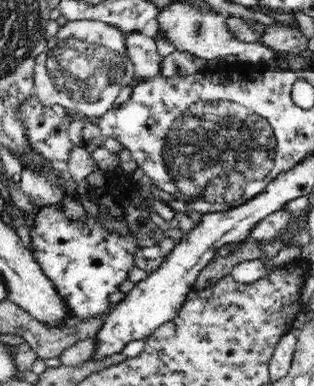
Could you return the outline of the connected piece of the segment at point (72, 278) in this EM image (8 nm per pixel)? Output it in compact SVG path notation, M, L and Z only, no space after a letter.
M61 202L49 207L39 207L35 213L35 225L30 228L33 243L31 254L39 262L39 266L43 267L43 272L53 280L55 288L70 307L69 317L63 319L65 323L59 323L57 328L74 326L81 320L109 310L109 295L115 293L118 287L128 280L129 269L135 266L135 255L141 256L139 244L132 231L128 229L128 234L122 235L98 226L99 220L105 217L123 221L98 208L99 219L87 216L84 221L67 218Z

